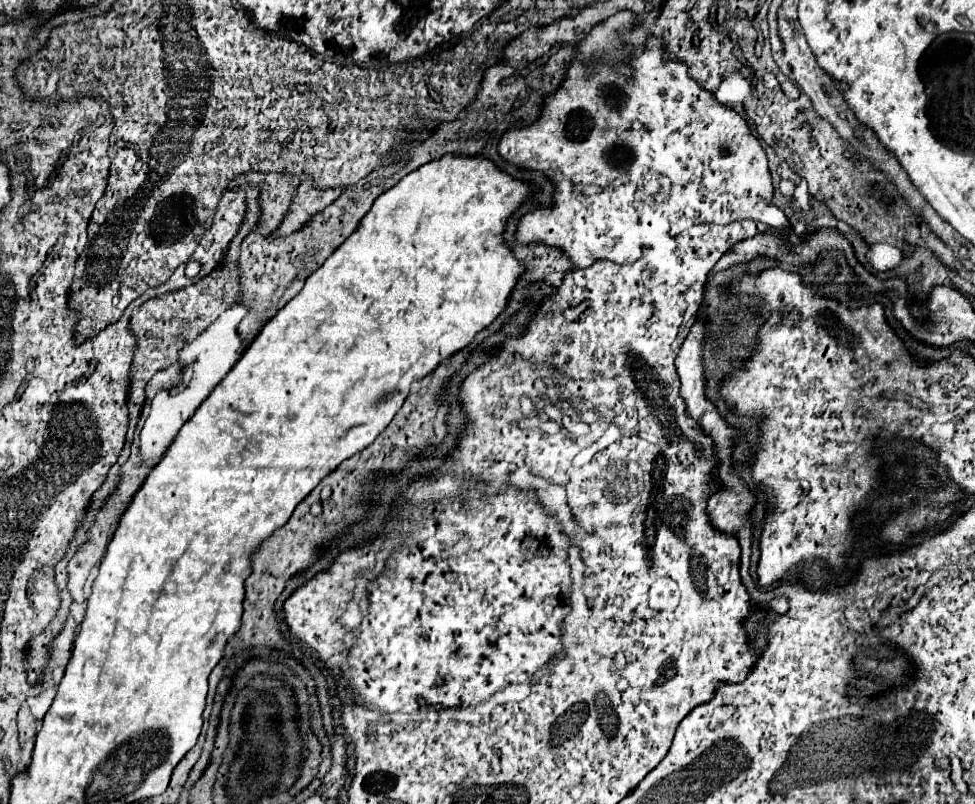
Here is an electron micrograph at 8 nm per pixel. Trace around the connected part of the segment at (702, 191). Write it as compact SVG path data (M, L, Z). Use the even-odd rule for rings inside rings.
M618 12L616 16L612 16L612 18L604 20L602 24L594 26L592 32L586 36L586 40L576 48L578 56L570 66L570 74L568 74L568 80L564 82L564 86L560 90L556 90L556 94L550 94L546 98L546 104L544 104L544 110L542 110L540 118L528 128L510 128L502 136L502 140L498 144L498 152L506 162L516 164L516 166L520 166L524 170L540 170L550 180L556 182L556 192L554 192L556 206L550 208L550 210L536 210L532 214L526 214L518 224L516 238L520 242L538 242L540 240L540 242L558 246L574 262L576 268L588 268L596 260L610 260L614 264L632 264L632 262L638 260L642 250L648 244L652 244L652 240L656 236L662 236L666 232L670 232L670 236L676 236L676 234L680 234L682 230L686 230L686 228L690 228L694 224L710 224L710 222L712 224L730 224L734 220L744 220L744 218L756 220L760 216L760 212L770 206L770 200L772 200L772 194L774 194L766 154L764 154L760 142L750 134L744 118L738 116L736 112L728 110L726 106L722 106L714 98L712 92L700 88L688 76L688 66L686 64L682 64L678 60L664 60L664 48L662 48L660 40L650 36L646 40L644 54L628 60L628 64L632 66L632 76L630 78L618 74L608 64L616 56L616 52L620 50L620 42L622 42L620 36L624 36L626 30L632 30L632 22L634 22L634 14ZM722 148L726 148L728 154L722 154Z

